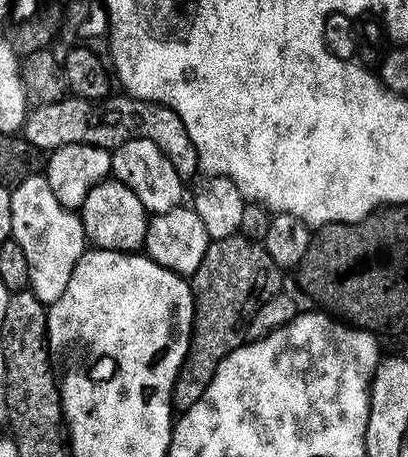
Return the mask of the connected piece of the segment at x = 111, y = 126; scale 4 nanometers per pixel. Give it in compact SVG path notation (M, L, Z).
M113 96L105 100L104 104L70 98L71 100L45 104L37 110L32 109L26 118L23 136L42 152L55 152L68 145L74 139L74 131L79 126L85 126L83 135L77 138L80 145L103 147L107 151L117 149L130 138L144 137L159 144L160 150L167 155L175 170L179 172L182 182L190 183L197 174L200 175L198 150L195 149L182 118L172 110L172 107L127 96L120 97Z

